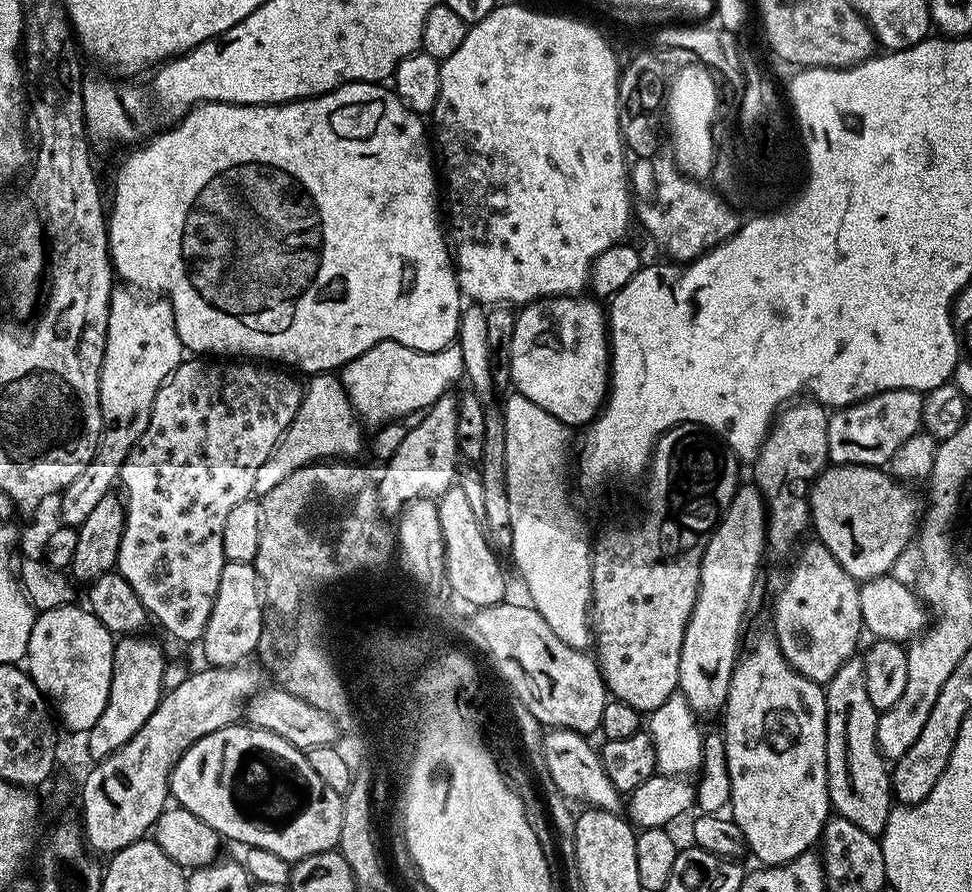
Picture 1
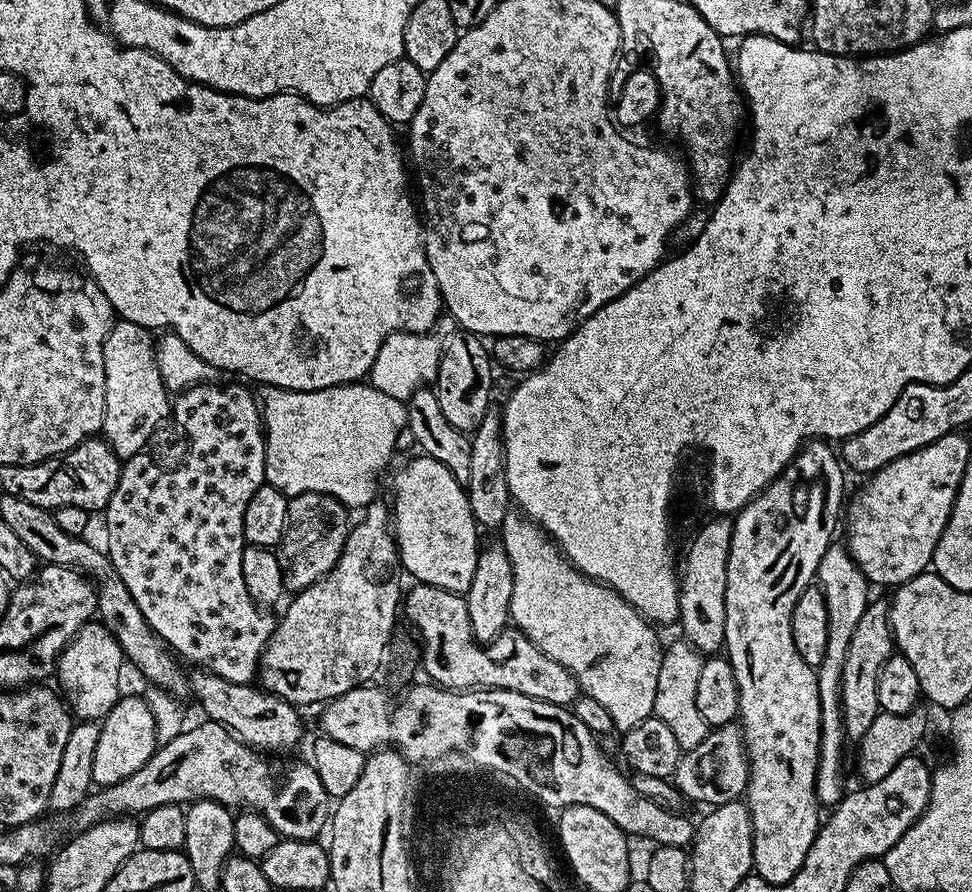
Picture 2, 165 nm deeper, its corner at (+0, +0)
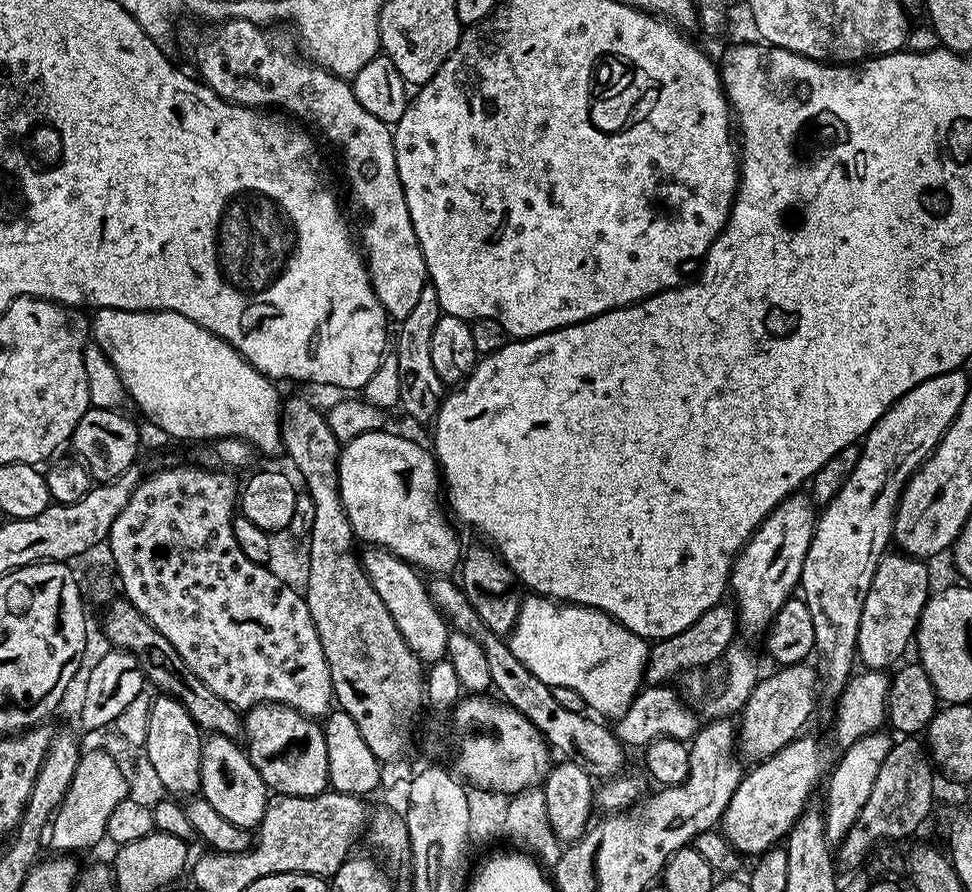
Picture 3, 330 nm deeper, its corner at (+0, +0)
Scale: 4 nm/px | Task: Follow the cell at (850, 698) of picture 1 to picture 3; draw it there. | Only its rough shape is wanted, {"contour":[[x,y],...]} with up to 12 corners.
{"contour":[[923,559],[878,562],[858,622],[865,669],[905,659],[930,595]]}

